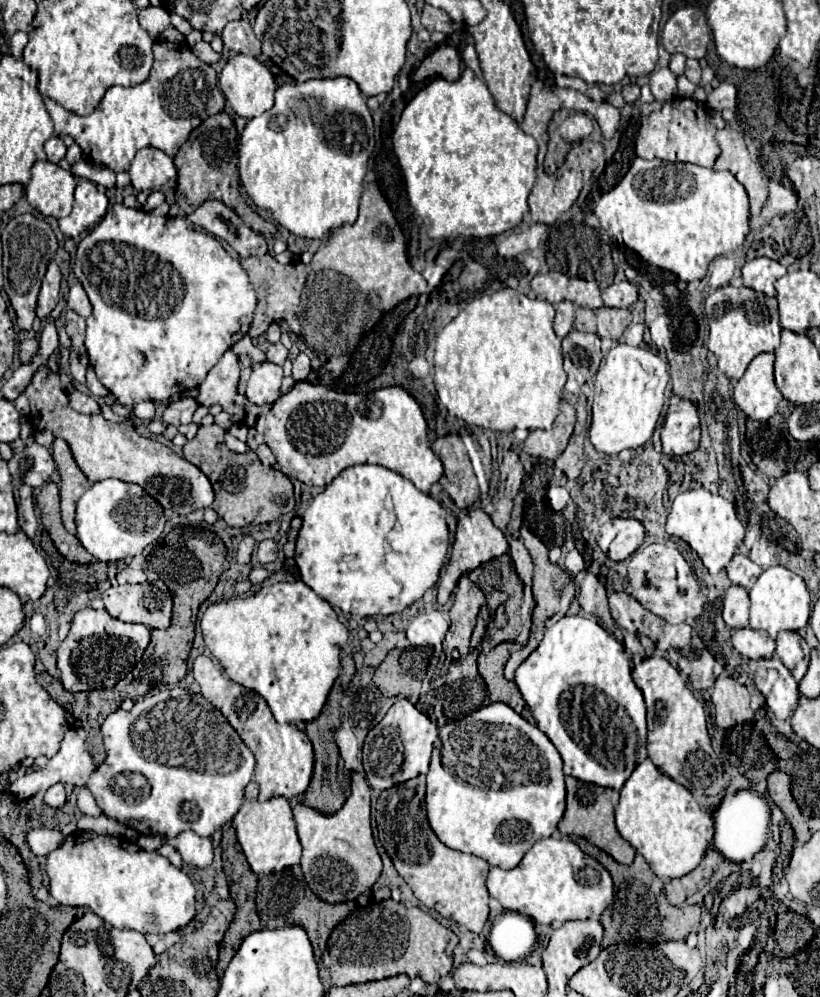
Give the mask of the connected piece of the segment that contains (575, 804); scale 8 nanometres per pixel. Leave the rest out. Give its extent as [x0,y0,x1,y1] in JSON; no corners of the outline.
[558,776,636,864]

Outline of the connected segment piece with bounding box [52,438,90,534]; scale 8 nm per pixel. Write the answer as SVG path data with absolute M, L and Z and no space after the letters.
M62 438L54 440L52 456L54 456L58 472L60 472L58 488L60 488L60 500L62 500L62 520L64 520L66 530L70 534L76 534L76 524L74 524L76 502L90 488L90 482L84 476L84 472L78 468L66 440L62 440Z

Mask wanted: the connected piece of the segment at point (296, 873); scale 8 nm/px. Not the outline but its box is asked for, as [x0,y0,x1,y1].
[256,866,356,966]

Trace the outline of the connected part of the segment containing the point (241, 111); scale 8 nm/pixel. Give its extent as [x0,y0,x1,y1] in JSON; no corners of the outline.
[218,54,276,118]

